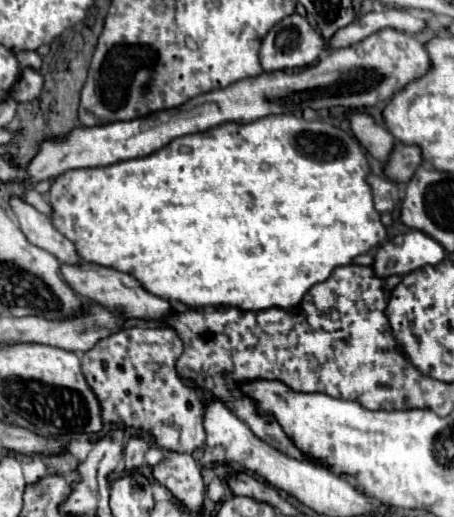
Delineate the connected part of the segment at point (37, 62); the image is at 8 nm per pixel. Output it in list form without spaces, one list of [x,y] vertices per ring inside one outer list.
[[[22,51],[16,53],[16,58],[21,69],[36,68],[40,70],[42,66],[42,59],[36,51]]]

